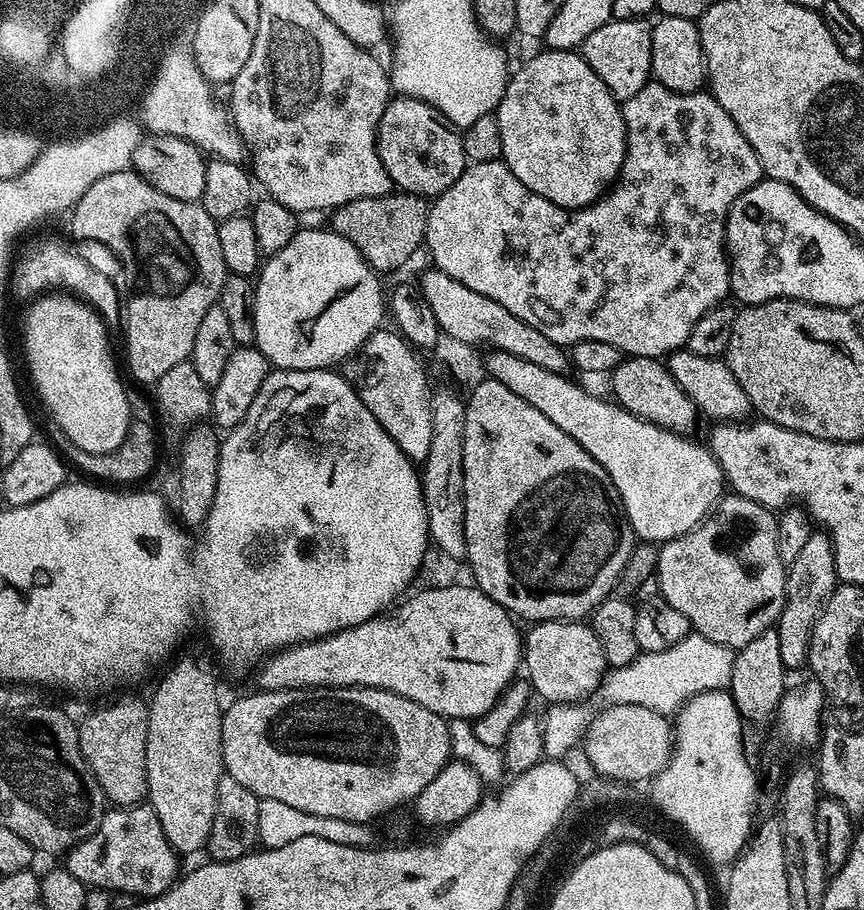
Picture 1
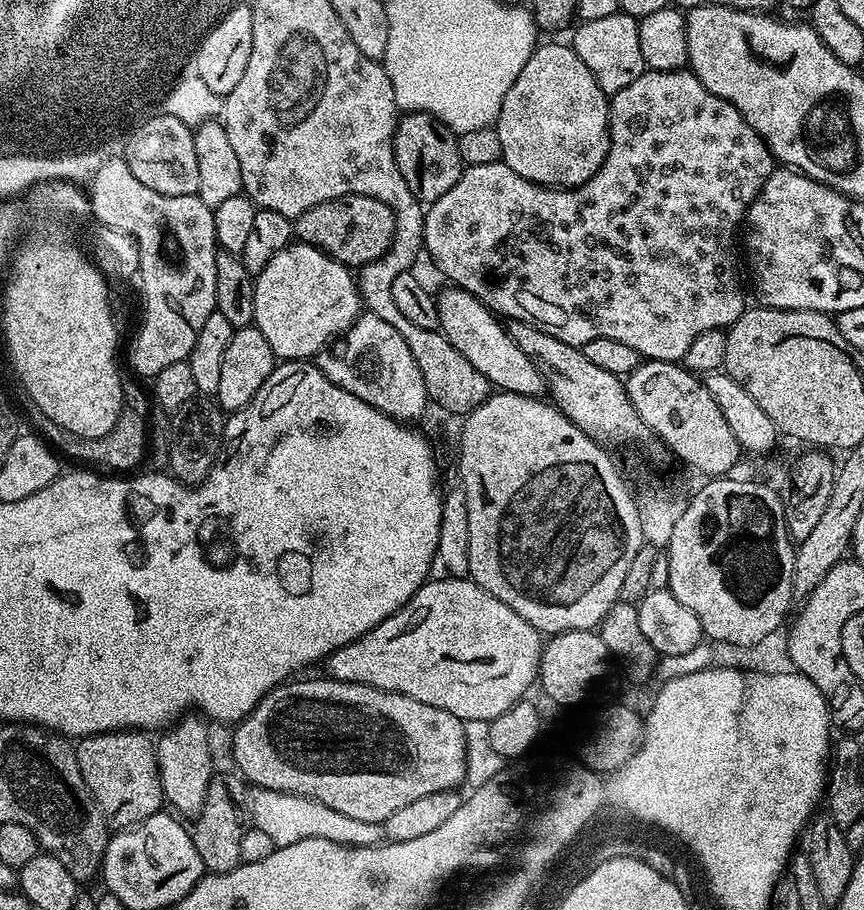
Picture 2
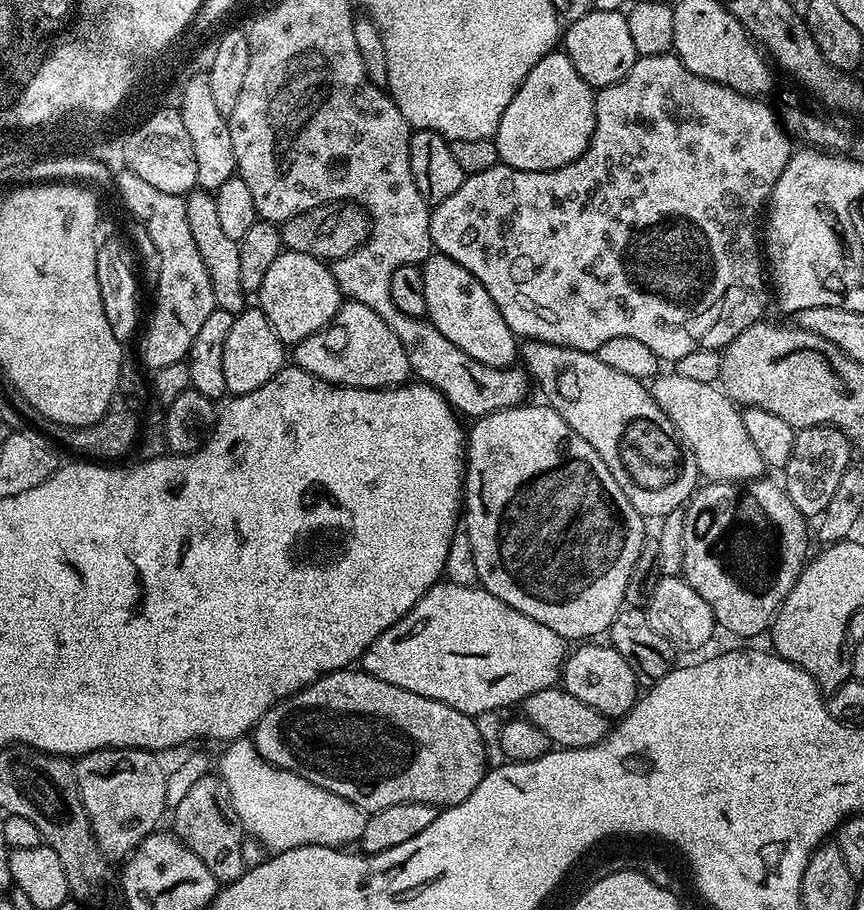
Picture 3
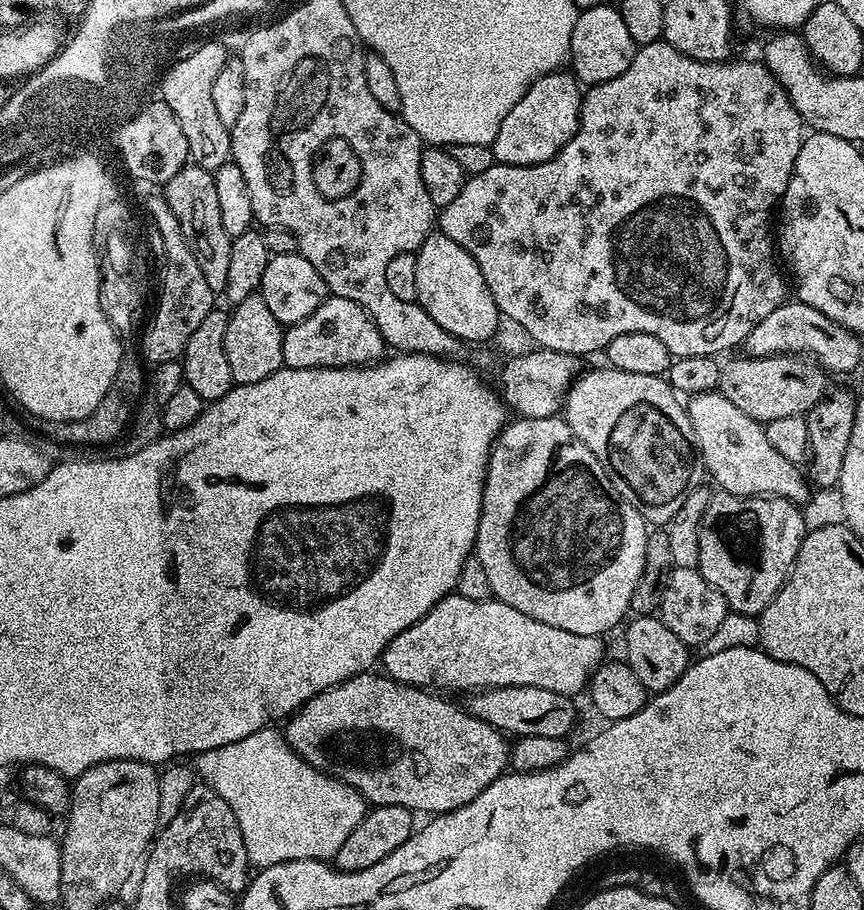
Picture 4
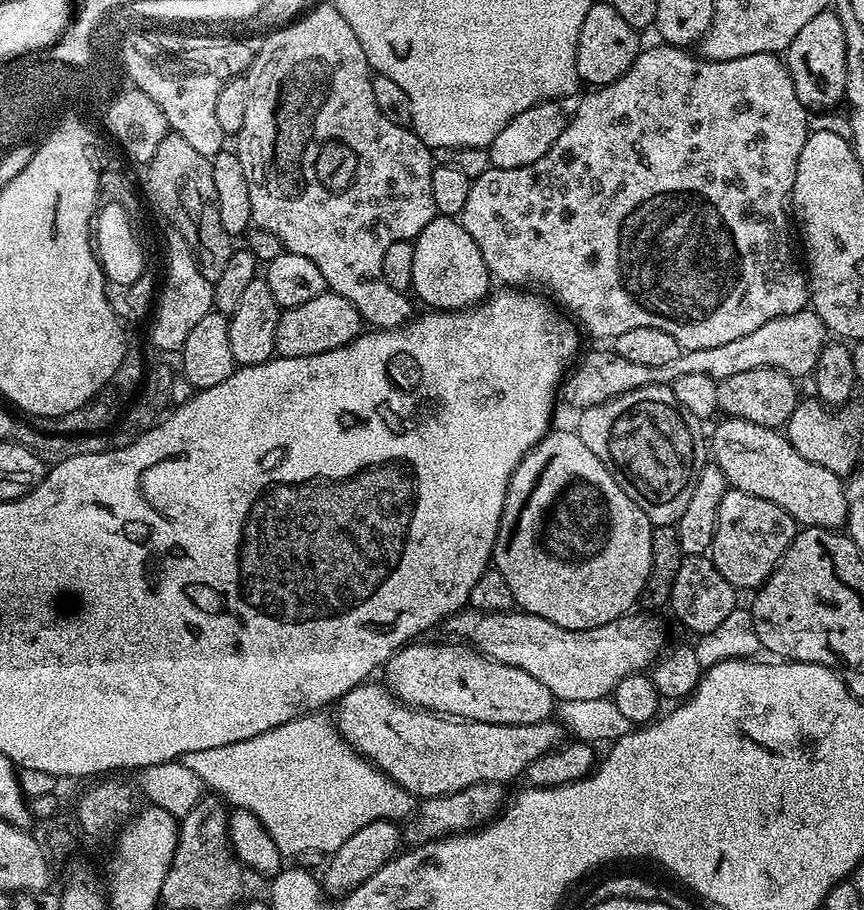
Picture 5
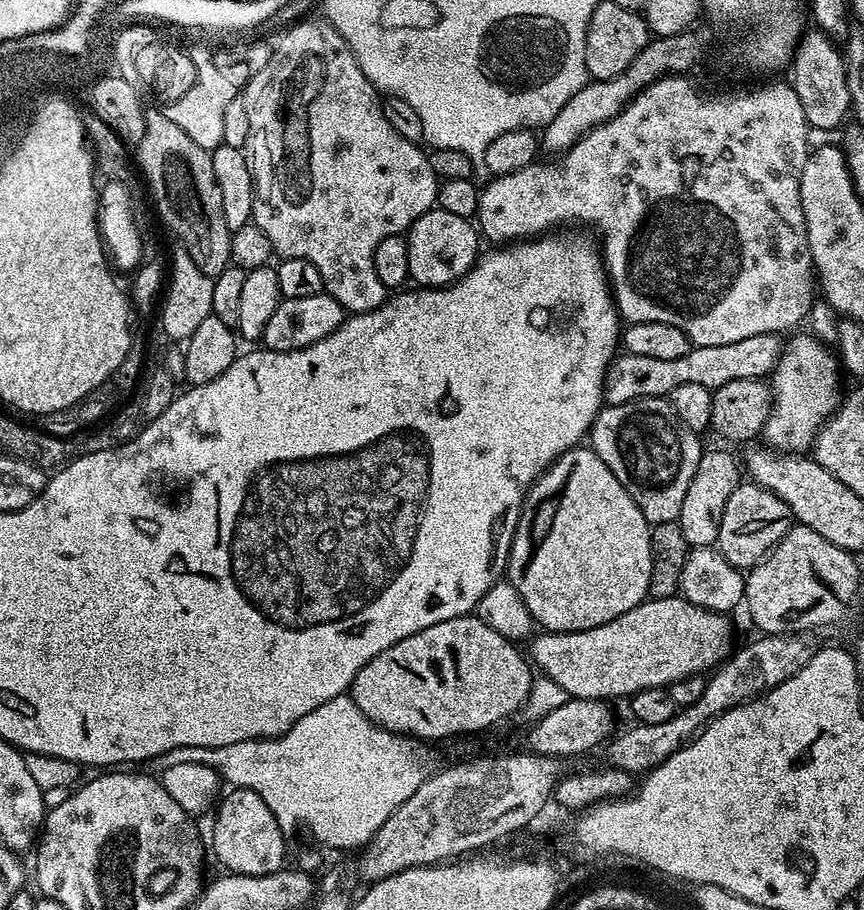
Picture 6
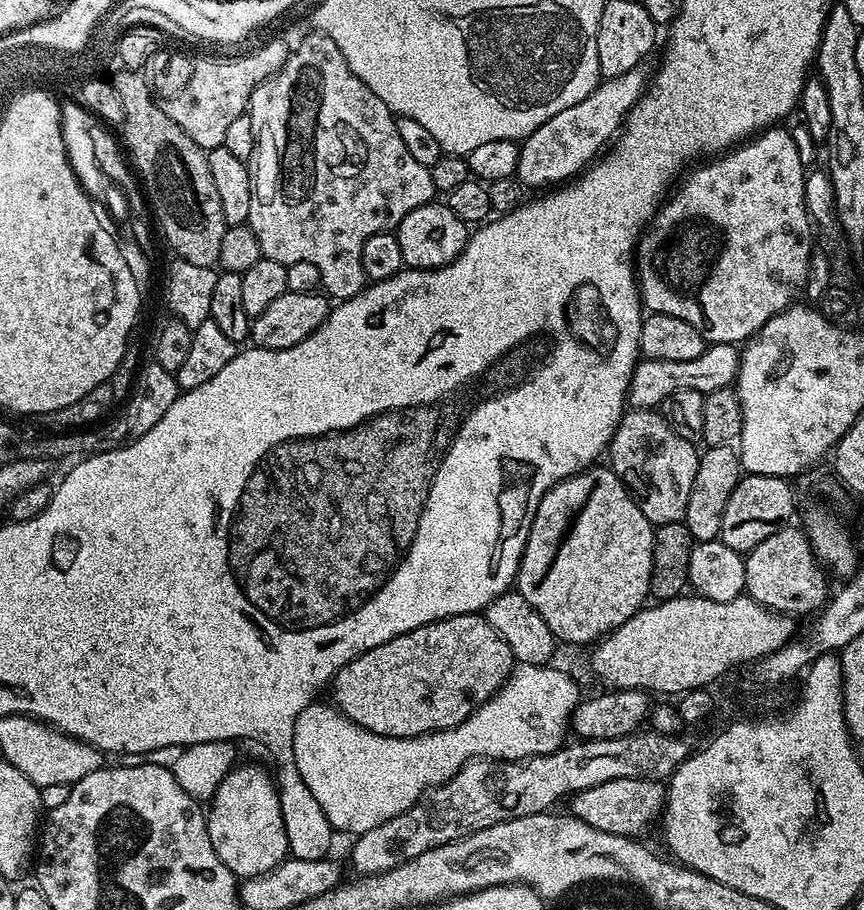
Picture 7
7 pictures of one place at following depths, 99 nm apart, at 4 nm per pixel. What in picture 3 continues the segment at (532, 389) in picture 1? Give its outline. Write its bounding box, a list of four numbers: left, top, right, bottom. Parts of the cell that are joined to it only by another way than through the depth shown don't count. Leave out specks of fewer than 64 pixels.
[422,254,518,368]

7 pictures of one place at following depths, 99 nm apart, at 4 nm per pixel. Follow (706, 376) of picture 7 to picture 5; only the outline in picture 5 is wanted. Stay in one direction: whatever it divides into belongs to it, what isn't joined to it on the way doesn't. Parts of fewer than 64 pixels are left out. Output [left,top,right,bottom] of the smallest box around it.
[562,310,830,410]

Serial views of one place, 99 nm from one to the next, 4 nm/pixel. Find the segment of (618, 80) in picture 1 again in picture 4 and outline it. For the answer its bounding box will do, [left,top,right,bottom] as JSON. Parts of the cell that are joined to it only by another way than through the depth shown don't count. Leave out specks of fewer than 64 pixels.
[570,2,638,86]

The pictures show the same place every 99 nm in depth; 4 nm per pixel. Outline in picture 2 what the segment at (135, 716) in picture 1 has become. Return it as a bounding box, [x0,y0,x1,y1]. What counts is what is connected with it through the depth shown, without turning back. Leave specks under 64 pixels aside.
[75,730,165,829]

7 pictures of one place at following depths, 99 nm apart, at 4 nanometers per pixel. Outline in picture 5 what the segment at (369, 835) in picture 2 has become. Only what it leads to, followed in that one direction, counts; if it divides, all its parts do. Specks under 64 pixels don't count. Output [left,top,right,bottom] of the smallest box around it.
[186,714,414,858]

